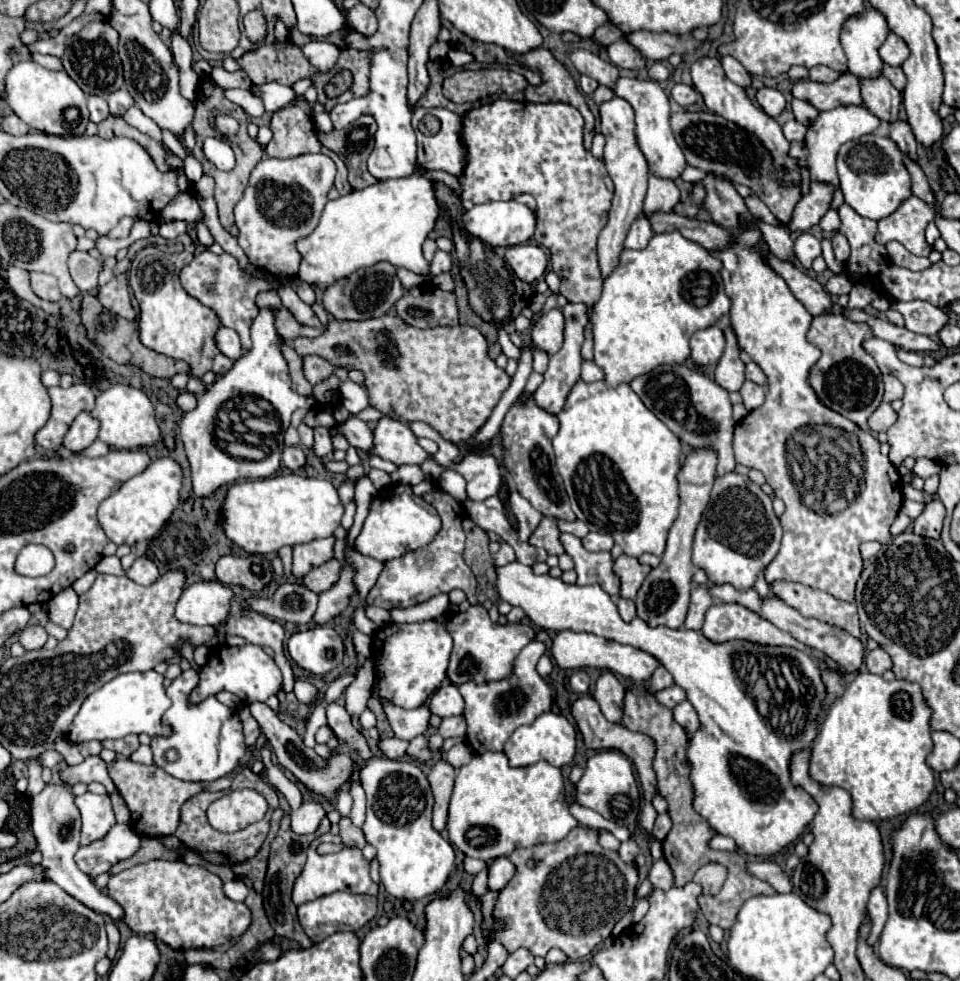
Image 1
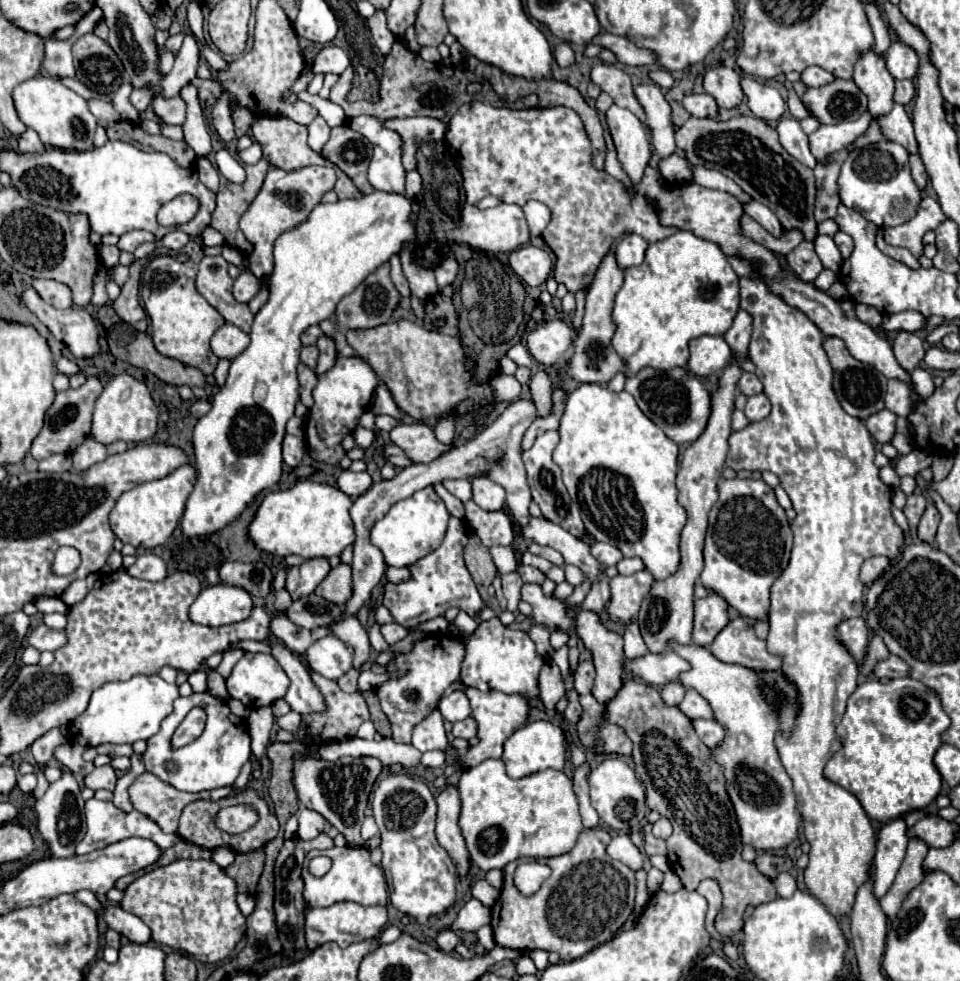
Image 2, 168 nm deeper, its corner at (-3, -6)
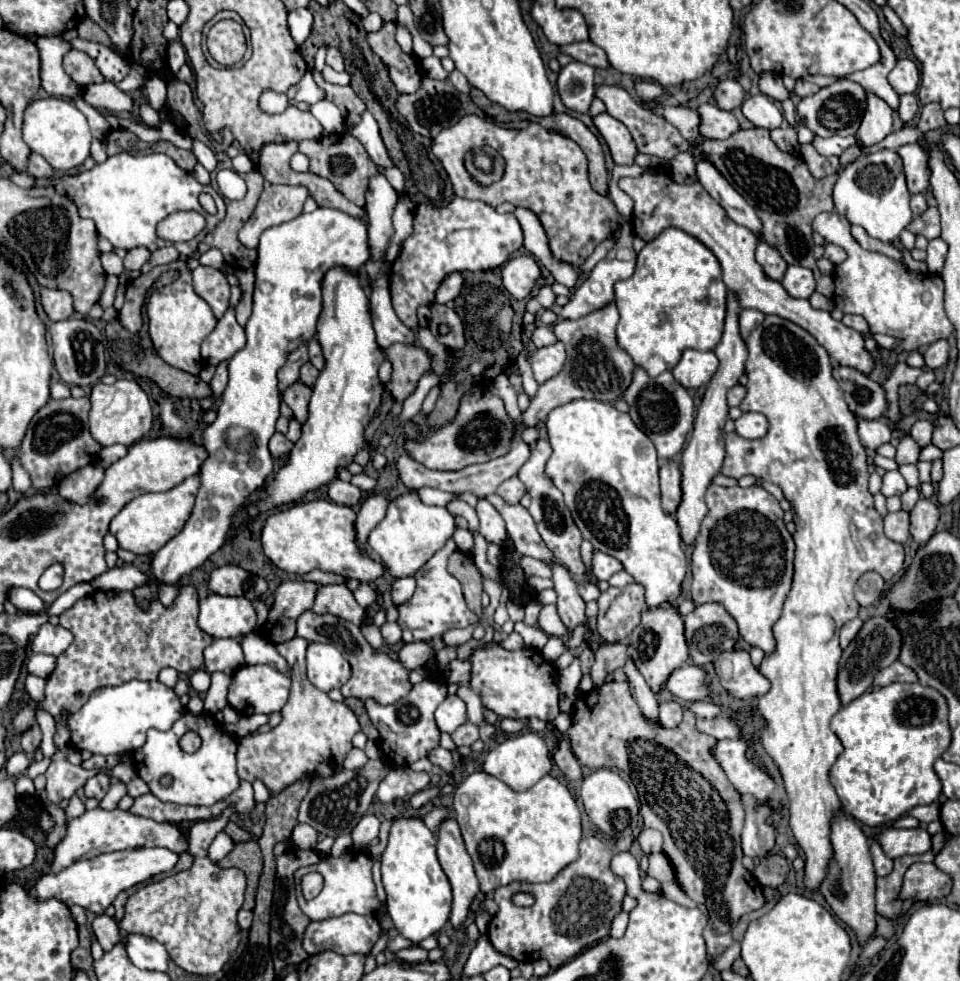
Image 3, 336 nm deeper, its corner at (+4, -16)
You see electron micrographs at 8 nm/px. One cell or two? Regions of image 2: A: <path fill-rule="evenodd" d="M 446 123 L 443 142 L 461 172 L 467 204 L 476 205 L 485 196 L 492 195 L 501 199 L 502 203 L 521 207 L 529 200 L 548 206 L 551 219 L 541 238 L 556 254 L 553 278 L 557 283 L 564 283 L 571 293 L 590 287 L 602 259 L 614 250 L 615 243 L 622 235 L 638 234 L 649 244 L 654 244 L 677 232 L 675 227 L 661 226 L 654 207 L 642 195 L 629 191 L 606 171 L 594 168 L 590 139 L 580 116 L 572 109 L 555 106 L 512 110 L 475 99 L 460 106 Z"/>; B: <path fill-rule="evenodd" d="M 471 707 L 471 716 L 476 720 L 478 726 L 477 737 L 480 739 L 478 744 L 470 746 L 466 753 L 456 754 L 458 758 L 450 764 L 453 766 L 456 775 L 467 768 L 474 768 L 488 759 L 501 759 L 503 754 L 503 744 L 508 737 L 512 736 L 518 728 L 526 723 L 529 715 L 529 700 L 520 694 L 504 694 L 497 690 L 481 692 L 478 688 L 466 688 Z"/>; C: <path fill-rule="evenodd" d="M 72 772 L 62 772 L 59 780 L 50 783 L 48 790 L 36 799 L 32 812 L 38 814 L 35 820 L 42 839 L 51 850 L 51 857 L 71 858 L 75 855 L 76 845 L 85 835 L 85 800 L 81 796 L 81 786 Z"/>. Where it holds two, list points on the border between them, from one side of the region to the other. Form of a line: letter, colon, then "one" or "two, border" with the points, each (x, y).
A: one
B: one
C: one

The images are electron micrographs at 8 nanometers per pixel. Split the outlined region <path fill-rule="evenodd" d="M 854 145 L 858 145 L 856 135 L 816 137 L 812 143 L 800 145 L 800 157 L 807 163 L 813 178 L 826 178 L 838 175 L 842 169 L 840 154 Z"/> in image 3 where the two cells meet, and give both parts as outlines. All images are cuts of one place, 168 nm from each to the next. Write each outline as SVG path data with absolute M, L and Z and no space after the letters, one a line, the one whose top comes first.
M856 135L851 136L830 136L830 138L816 137L812 145L822 156L840 156L846 148L858 145Z
M812 143L800 145L800 157L807 163L809 172L816 179L838 175L842 169L840 156L822 156Z

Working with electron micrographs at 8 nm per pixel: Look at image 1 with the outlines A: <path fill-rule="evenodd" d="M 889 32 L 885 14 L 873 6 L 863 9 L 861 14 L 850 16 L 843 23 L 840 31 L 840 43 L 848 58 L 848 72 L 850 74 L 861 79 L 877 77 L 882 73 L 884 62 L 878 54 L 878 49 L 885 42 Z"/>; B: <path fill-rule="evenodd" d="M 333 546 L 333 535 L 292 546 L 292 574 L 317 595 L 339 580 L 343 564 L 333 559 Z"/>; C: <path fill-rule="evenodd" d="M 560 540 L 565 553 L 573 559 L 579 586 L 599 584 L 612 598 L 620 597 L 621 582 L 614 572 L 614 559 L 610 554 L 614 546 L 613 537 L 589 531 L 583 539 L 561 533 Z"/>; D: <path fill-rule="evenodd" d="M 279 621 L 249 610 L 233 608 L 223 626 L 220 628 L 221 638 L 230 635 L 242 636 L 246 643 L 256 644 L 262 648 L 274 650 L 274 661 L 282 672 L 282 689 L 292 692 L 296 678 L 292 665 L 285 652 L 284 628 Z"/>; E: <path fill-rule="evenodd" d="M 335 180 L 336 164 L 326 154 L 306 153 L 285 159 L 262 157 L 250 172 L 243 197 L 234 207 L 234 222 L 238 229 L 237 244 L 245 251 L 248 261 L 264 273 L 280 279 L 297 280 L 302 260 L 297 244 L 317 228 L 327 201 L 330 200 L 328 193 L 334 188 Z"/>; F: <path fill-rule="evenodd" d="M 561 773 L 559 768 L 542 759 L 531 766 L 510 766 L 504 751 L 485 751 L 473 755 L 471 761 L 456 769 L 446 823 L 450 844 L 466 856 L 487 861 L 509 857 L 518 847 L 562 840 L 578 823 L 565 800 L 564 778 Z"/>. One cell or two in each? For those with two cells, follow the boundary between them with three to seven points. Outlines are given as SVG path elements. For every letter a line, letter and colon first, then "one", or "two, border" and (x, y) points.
A: one
B: two, border (332, 559), (319, 565), (314, 565), (301, 577), (301, 580)
C: two, border (582, 539), (582, 545), (589, 551), (609, 551)
D: one
E: one
F: one

